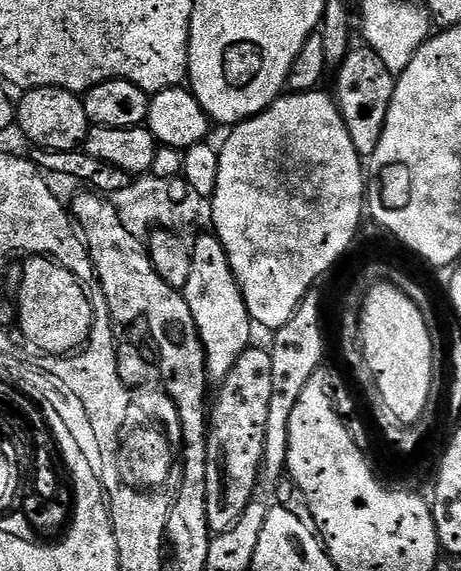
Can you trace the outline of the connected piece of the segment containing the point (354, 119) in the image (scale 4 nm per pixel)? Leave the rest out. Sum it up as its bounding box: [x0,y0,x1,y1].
[333,48,397,160]

